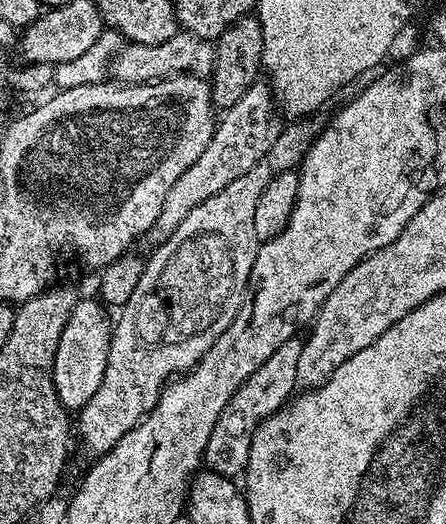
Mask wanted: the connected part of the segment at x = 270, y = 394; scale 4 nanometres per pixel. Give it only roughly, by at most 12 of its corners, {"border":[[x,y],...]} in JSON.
{"border":[[302,340],[283,341],[223,405],[204,466],[245,474],[259,425],[294,398]]}

